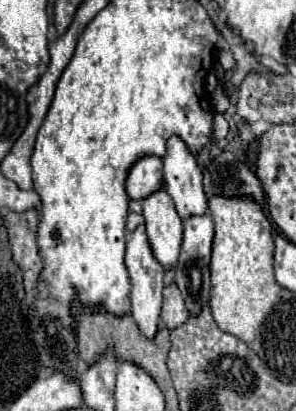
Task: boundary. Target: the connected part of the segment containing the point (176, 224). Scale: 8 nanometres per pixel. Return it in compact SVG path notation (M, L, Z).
M165 186L143 198L143 216L155 258L165 268L173 266L183 240L183 222Z

